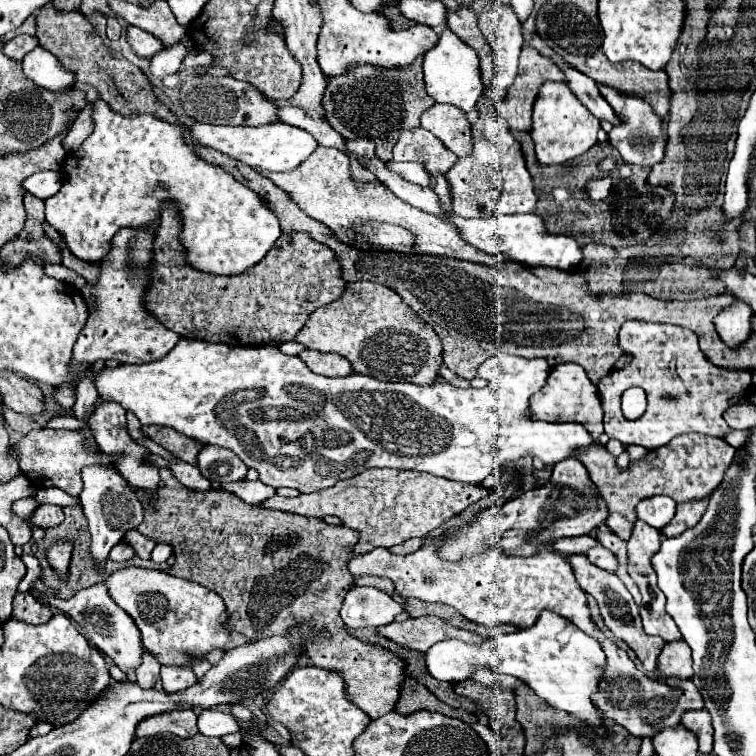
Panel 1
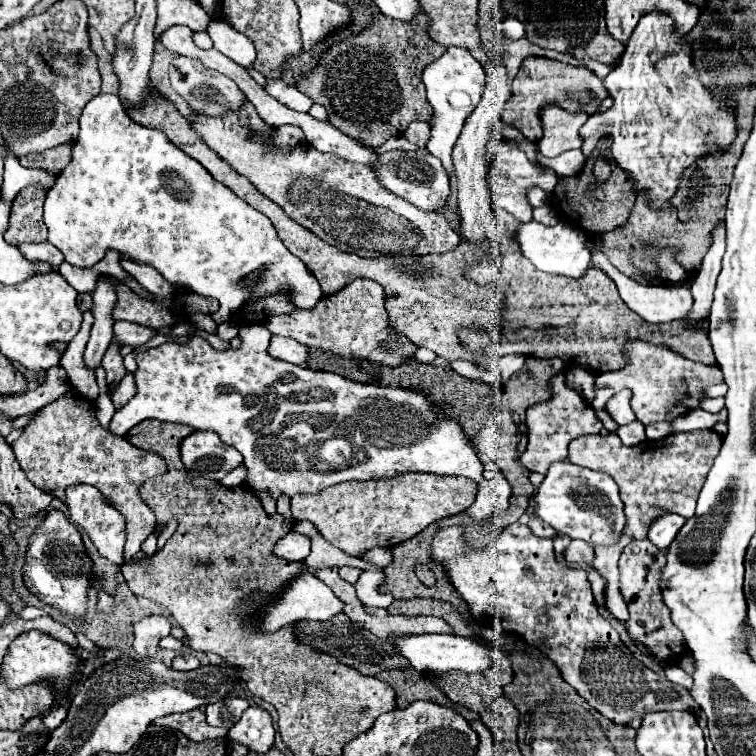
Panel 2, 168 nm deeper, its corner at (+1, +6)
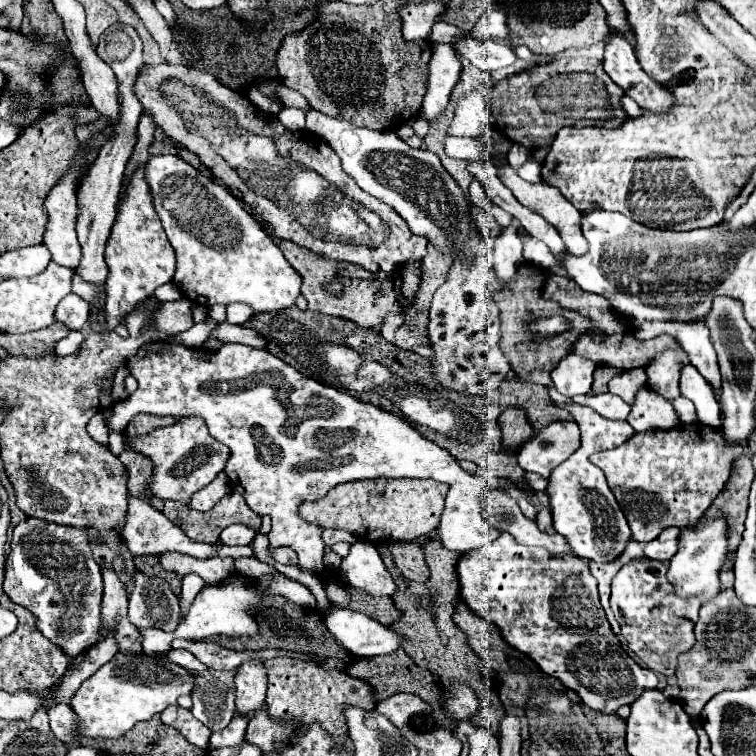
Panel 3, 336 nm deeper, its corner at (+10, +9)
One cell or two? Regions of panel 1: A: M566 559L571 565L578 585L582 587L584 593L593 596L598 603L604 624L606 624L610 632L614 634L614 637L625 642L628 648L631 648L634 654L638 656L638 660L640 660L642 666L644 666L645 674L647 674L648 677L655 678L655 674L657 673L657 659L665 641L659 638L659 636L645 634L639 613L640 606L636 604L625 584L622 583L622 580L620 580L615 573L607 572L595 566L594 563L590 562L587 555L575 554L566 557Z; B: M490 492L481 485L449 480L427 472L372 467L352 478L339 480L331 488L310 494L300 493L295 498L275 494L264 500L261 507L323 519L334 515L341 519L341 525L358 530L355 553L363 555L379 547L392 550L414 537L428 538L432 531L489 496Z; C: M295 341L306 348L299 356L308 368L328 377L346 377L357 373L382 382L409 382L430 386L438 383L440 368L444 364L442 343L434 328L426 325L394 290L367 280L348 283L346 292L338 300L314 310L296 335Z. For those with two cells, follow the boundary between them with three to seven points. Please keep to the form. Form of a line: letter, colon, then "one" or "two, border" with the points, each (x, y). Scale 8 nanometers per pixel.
A: one
B: one
C: two, border (306, 349), (313, 348), (323, 352), (338, 354), (349, 363), (354, 372)

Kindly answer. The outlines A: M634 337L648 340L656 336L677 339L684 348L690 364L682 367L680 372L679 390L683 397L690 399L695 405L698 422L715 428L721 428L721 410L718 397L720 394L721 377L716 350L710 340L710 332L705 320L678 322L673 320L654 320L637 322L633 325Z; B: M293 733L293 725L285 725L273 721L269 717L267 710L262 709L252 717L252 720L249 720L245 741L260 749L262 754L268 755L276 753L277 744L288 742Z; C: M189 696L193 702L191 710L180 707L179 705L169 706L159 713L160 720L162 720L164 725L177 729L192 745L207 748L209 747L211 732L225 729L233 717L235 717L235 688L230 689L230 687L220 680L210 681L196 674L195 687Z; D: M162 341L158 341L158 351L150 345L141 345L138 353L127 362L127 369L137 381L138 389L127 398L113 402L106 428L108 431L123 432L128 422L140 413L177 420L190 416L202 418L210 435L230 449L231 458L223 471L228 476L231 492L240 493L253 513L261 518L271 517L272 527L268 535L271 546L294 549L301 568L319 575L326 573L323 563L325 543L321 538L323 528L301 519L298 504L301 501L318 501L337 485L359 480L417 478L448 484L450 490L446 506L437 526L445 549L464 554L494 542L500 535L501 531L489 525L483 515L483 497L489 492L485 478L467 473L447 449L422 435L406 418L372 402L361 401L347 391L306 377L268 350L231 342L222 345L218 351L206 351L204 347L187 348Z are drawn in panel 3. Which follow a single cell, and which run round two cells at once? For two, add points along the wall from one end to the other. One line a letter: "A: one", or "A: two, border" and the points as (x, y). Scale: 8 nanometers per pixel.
A: two, border (690, 364), (712, 385), (716, 395)
B: one
C: two, border (191, 710), (191, 713), (211, 731)
D: one

